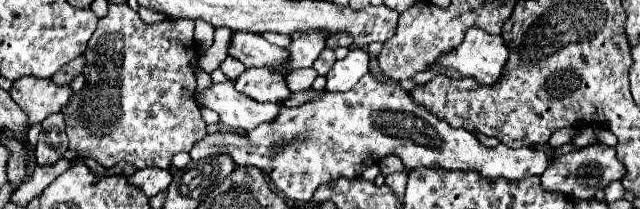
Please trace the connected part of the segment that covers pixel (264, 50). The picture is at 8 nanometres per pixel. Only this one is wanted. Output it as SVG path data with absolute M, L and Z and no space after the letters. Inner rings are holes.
M238 31L232 35L228 55L242 61L246 67L282 67L282 71L286 71L286 59L290 57L286 55L286 49L276 47L264 37L246 31Z

